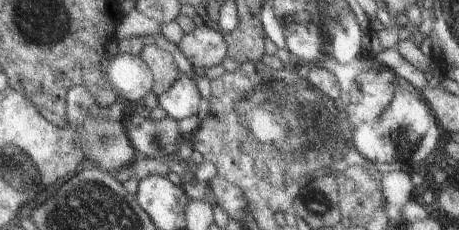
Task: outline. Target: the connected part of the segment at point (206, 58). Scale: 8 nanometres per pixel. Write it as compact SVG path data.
M206 25L196 26L190 33L184 33L177 47L193 66L205 68L208 72L227 57L223 34Z

